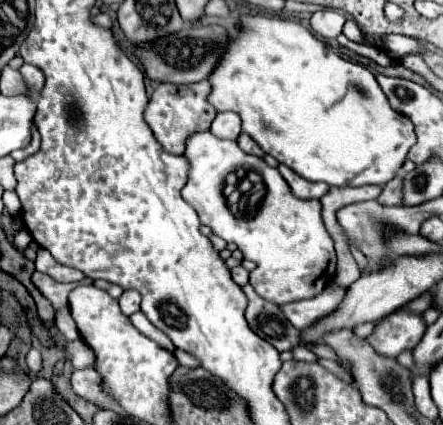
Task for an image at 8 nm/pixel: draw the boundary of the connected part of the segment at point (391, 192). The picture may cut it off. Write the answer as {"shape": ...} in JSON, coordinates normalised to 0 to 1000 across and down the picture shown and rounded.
{"shape":[[[894,414],[885,428],[876,428],[853,461],[853,475],[867,485],[898,485],[907,480],[907,414]]]}

